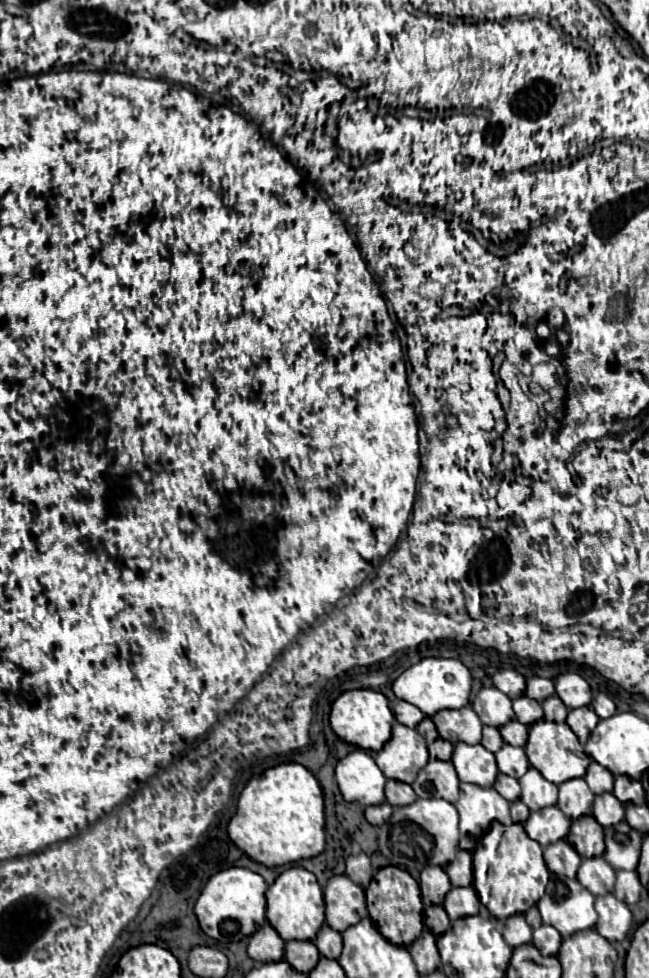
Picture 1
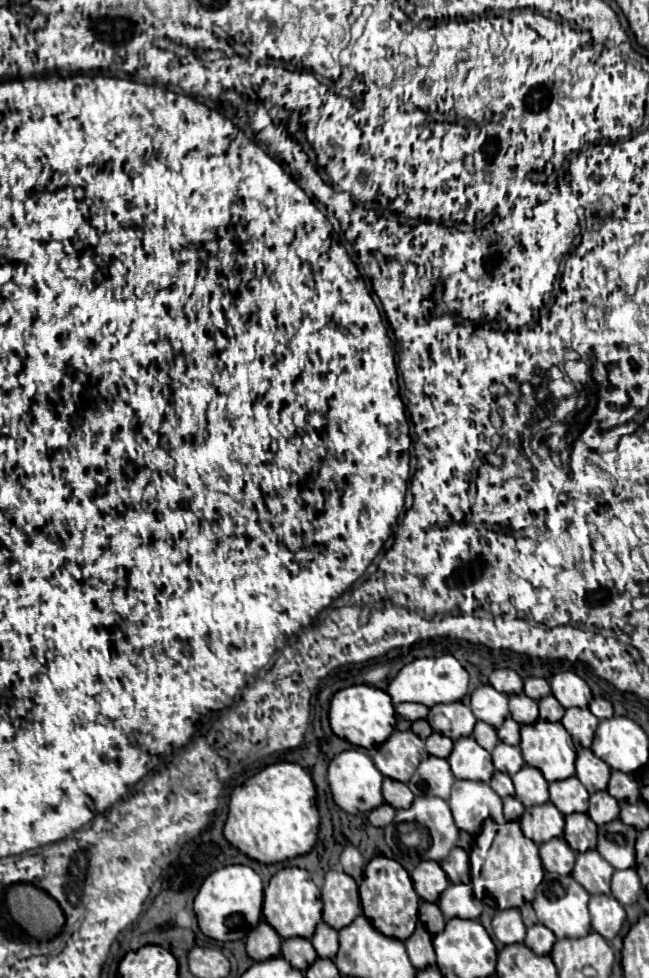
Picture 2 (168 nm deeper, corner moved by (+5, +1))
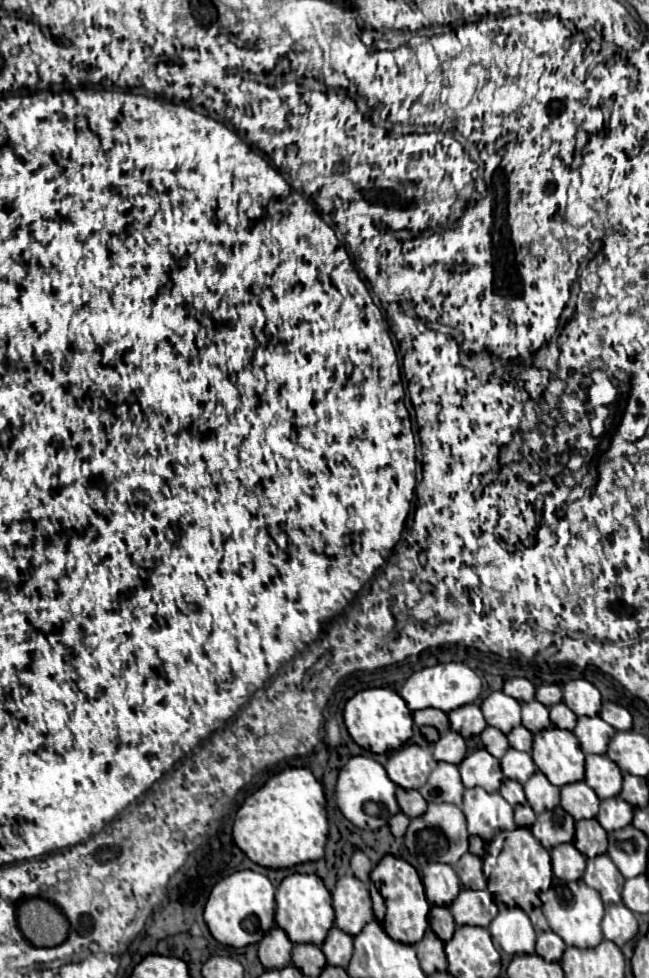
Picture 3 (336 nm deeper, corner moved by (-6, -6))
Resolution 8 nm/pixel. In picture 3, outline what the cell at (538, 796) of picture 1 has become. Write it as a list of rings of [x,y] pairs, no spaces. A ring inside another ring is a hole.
[[[535,772],[527,780],[527,784],[523,784],[523,790],[535,814],[541,814],[543,810],[553,810],[559,804],[559,788],[553,786],[541,772]]]

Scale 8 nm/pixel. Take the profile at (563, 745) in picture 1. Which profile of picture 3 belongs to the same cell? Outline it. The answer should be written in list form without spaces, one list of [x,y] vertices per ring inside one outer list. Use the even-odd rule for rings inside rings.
[[[547,728],[535,734],[533,762],[555,786],[579,782],[585,776],[585,754],[573,732]]]

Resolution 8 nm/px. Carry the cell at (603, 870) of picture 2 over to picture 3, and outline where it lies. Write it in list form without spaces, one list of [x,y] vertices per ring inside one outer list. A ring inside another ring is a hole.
[[[601,854],[599,858],[587,860],[587,870],[583,874],[583,882],[597,890],[605,904],[619,904],[621,902],[621,890],[625,878],[617,870],[617,866],[611,862],[607,854]]]

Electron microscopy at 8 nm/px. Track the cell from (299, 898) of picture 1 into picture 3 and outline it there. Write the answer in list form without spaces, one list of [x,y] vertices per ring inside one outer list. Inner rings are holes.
[[[291,874],[287,876],[275,894],[275,922],[281,930],[287,930],[291,942],[309,942],[321,946],[327,932],[333,926],[333,906],[331,894],[323,880],[315,874]]]

